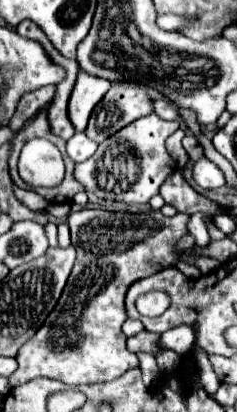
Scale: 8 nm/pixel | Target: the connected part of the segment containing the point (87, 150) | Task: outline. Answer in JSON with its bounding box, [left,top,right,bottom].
[67,133,97,163]

